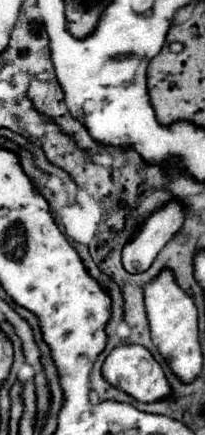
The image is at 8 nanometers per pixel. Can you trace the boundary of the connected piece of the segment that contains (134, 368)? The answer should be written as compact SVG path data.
M125 343L125 345L115 347L103 363L103 377L113 387L129 393L131 397L135 397L137 401L143 401L143 403L161 401L161 399L167 399L167 395L171 395L171 385L161 369L161 365L153 359L153 355L143 345Z

